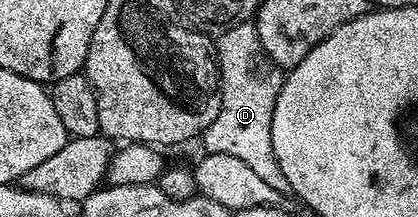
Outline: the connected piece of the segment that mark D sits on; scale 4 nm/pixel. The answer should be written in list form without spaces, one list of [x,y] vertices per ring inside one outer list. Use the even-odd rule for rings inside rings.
[[[244,21],[224,30],[218,37],[221,38],[216,38],[215,56],[221,91],[221,110],[204,131],[204,152],[235,155],[235,159],[247,163],[247,167],[257,172],[270,187],[275,187],[275,191],[288,194],[289,184],[271,147],[271,119],[281,90],[282,74],[272,68],[261,69],[263,54],[256,24]]]

